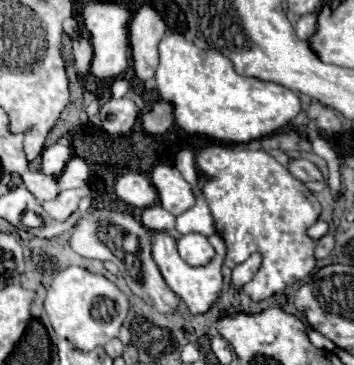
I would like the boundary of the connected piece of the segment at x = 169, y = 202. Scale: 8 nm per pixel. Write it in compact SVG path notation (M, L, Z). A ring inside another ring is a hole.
M156 165L152 171L152 183L158 189L160 205L172 213L172 215L182 215L190 207L194 207L196 199L192 195L190 183L184 181L180 171L172 165Z

